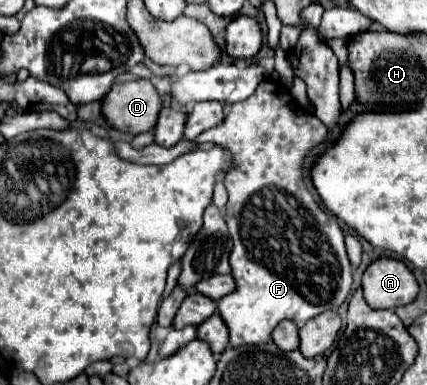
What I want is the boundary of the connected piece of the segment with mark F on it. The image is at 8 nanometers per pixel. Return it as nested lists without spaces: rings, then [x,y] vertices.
[[[264,79],[252,97],[232,105],[230,113],[220,125],[204,131],[196,139],[196,143],[216,143],[228,147],[238,163],[224,179],[230,195],[226,203],[226,223],[234,241],[230,267],[236,289],[218,303],[220,315],[230,329],[232,347],[266,343],[274,327],[284,319],[292,319],[300,325],[328,309],[338,309],[352,289],[354,269],[346,255],[344,231],[338,219],[316,203],[302,175],[304,157],[316,145],[324,143],[328,129],[314,113],[302,109],[290,99],[290,91],[280,81]]]

